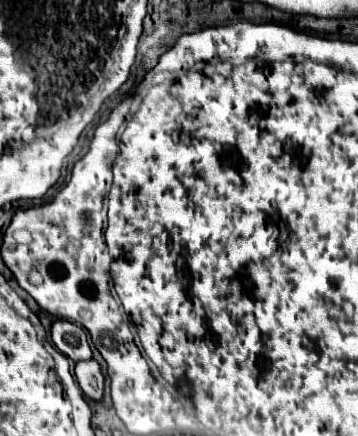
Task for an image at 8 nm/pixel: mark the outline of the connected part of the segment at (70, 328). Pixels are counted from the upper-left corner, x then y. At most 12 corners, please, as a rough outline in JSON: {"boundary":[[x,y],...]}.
{"boundary":[[56,320],[52,336],[56,350],[70,360],[92,358],[82,326]]}

